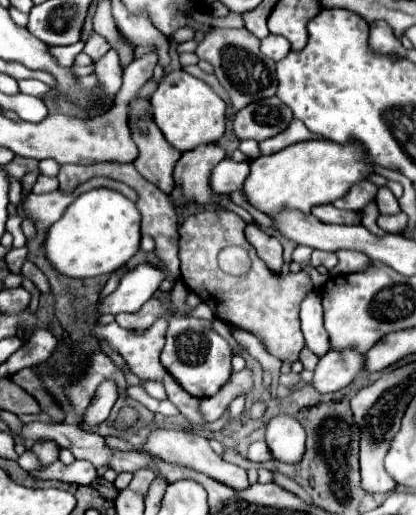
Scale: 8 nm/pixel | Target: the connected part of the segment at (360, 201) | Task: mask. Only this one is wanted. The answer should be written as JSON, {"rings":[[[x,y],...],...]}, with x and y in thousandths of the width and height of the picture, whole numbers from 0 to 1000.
{"rings":[[[865,351],[856,355],[832,383],[803,390],[803,402],[813,406],[837,406],[837,410],[870,410],[909,375],[909,363],[889,351]]]}

